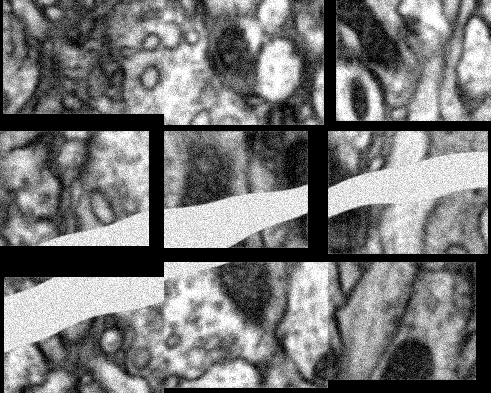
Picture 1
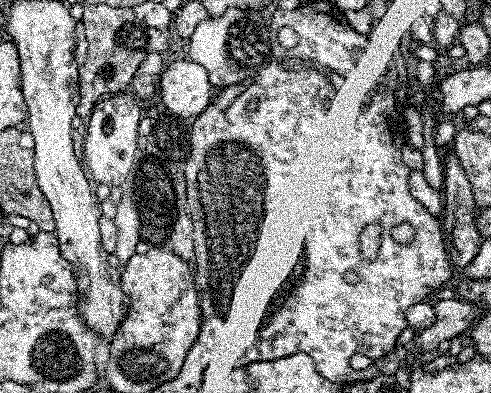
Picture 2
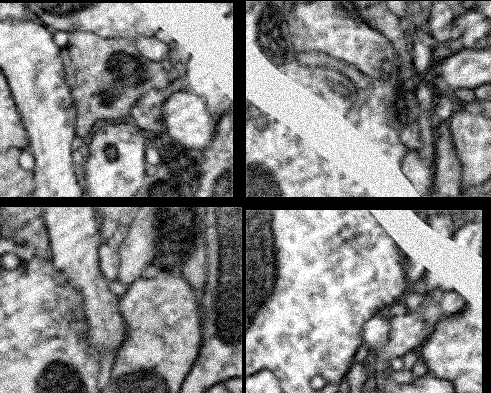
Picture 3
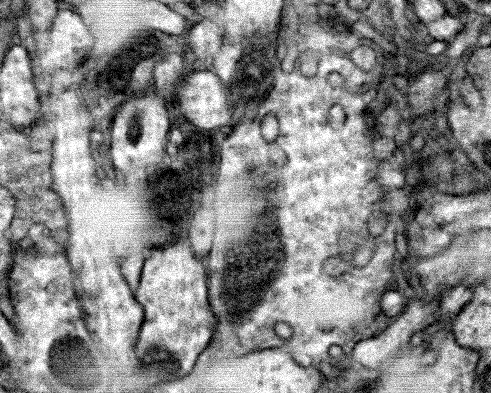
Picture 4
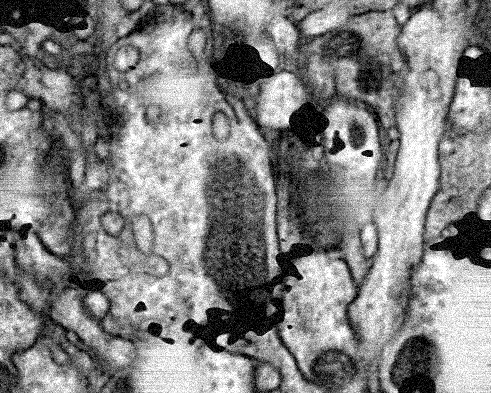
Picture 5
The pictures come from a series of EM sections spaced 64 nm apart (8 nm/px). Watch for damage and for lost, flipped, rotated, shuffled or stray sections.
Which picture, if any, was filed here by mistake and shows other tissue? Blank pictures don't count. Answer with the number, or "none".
none

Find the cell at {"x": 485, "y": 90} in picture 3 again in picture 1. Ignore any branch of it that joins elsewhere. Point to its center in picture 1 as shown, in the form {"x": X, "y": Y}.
{"x": 18, "y": 39}

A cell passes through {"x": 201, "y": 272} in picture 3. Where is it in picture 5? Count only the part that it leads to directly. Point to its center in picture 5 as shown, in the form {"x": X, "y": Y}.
{"x": 290, "y": 237}

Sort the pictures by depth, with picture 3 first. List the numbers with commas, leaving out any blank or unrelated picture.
3, 2, 5, 4, 1

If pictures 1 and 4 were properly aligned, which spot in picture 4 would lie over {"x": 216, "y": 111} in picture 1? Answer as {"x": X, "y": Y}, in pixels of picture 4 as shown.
{"x": 262, "y": 143}

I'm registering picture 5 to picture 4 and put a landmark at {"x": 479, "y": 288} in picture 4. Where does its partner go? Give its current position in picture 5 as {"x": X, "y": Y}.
{"x": 11, "y": 288}

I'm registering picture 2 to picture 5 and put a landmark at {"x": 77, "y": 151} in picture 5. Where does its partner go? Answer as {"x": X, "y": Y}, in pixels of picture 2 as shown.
{"x": 430, "y": 159}

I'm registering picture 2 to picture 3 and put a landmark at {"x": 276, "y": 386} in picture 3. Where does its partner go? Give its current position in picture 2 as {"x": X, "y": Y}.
{"x": 313, "y": 367}

